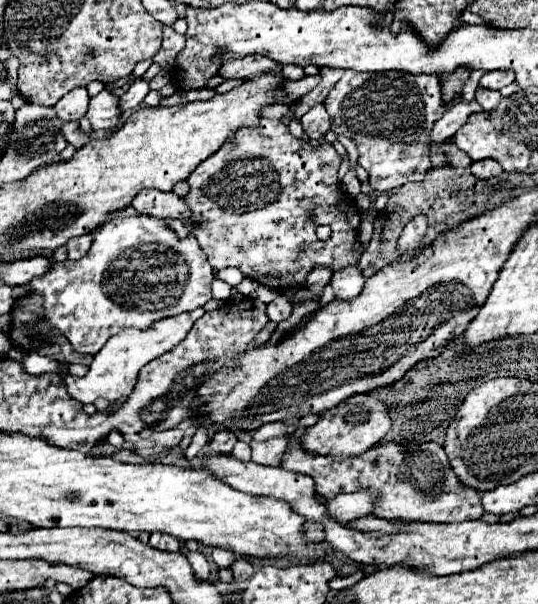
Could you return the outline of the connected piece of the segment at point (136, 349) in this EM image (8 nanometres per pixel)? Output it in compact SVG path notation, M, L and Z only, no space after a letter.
M197 307L191 313L181 313L169 319L161 319L157 323L153 323L151 327L145 327L141 331L137 329L129 329L129 331L119 331L117 335L113 335L105 347L93 357L93 363L89 367L89 373L85 377L73 377L67 375L63 381L67 385L67 391L73 395L73 399L81 401L81 403L93 403L95 399L103 397L107 401L117 401L121 397L129 397L135 383L137 383L137 373L143 365L147 365L149 361L157 359L159 355L171 351L175 345L179 345L187 333L191 331L191 327L195 325L195 321L205 313L203 307Z

